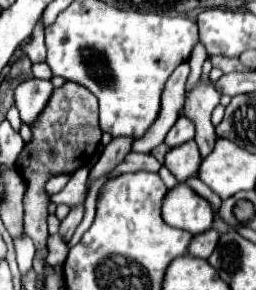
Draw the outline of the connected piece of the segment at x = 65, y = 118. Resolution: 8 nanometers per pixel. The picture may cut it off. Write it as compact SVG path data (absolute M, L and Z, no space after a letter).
M66 82L64 86L56 88L38 116L38 122L32 124L32 140L24 144L18 160L16 170L22 178L26 178L26 192L24 192L24 232L34 240L36 252L46 250L48 230L48 204L50 196L46 194L46 182L60 174L72 174L78 168L86 166L90 158L94 158L102 130L98 126L98 100L94 94L74 82Z

